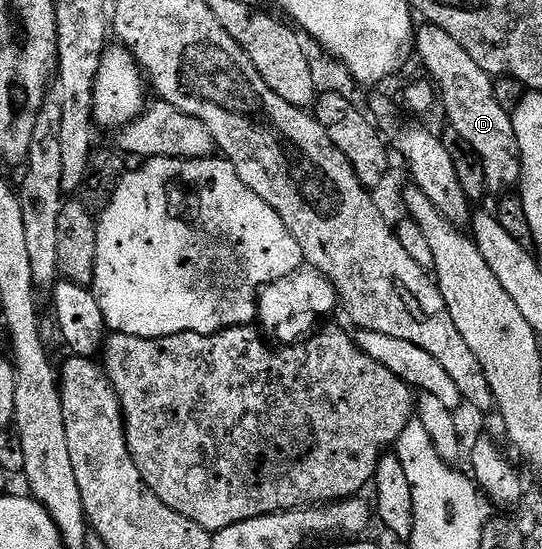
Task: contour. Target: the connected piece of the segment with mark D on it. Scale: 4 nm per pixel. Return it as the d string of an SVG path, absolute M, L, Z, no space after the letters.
M425 22L415 32L415 56L421 59L426 68L428 79L435 85L439 104L445 107L445 116L449 119L449 128L475 150L481 159L485 187L490 193L505 194L518 187L521 179L521 155L515 138L515 126L512 115L499 106L493 89L494 77L489 76L471 59L471 54L439 26Z

